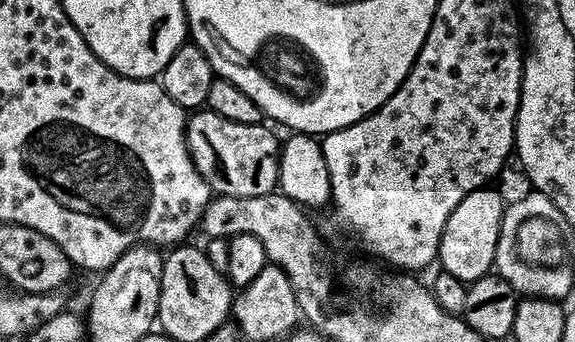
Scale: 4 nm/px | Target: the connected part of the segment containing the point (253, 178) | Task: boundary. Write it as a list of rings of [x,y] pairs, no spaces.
[[[197,109],[188,116],[185,124],[185,144],[195,169],[207,181],[210,192],[231,197],[259,197],[272,195],[278,190],[279,139],[273,136],[274,128],[260,123],[227,121],[219,113]]]

